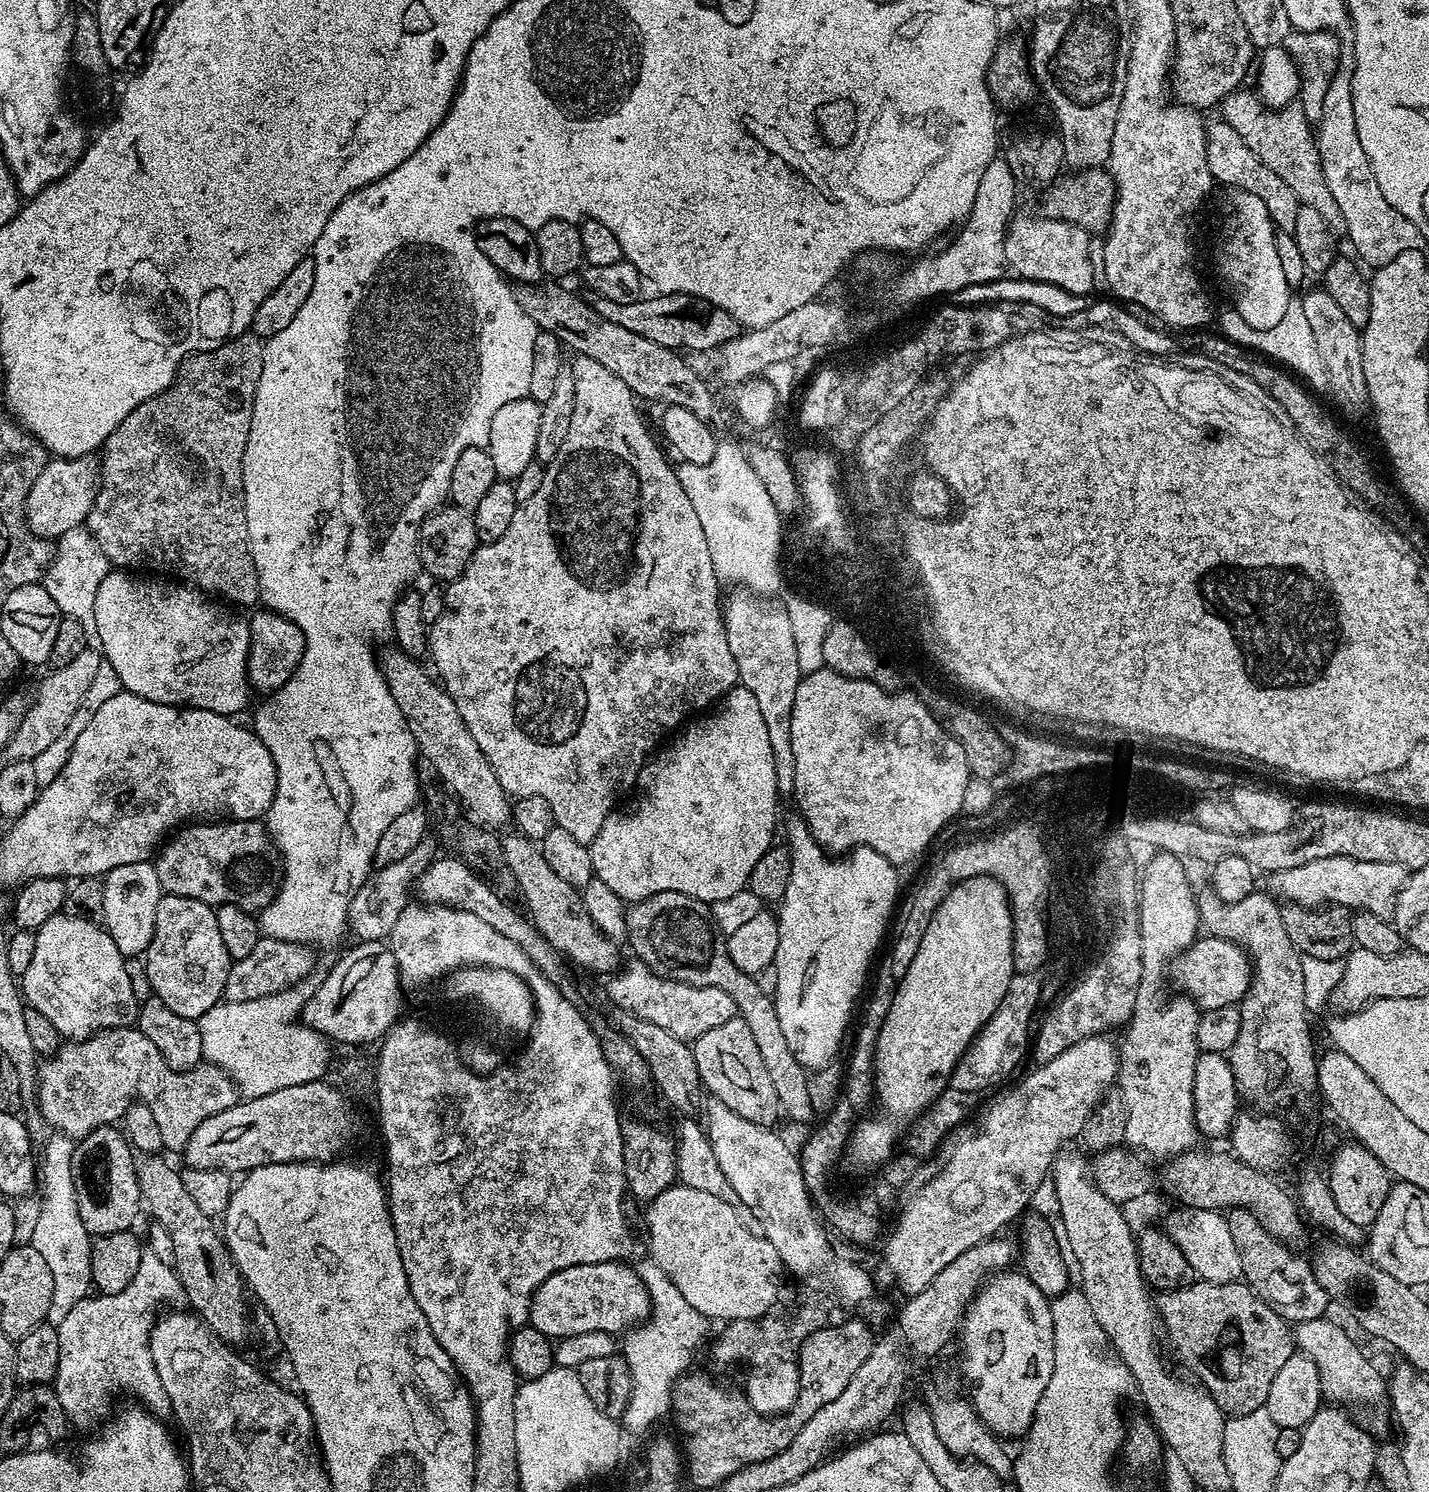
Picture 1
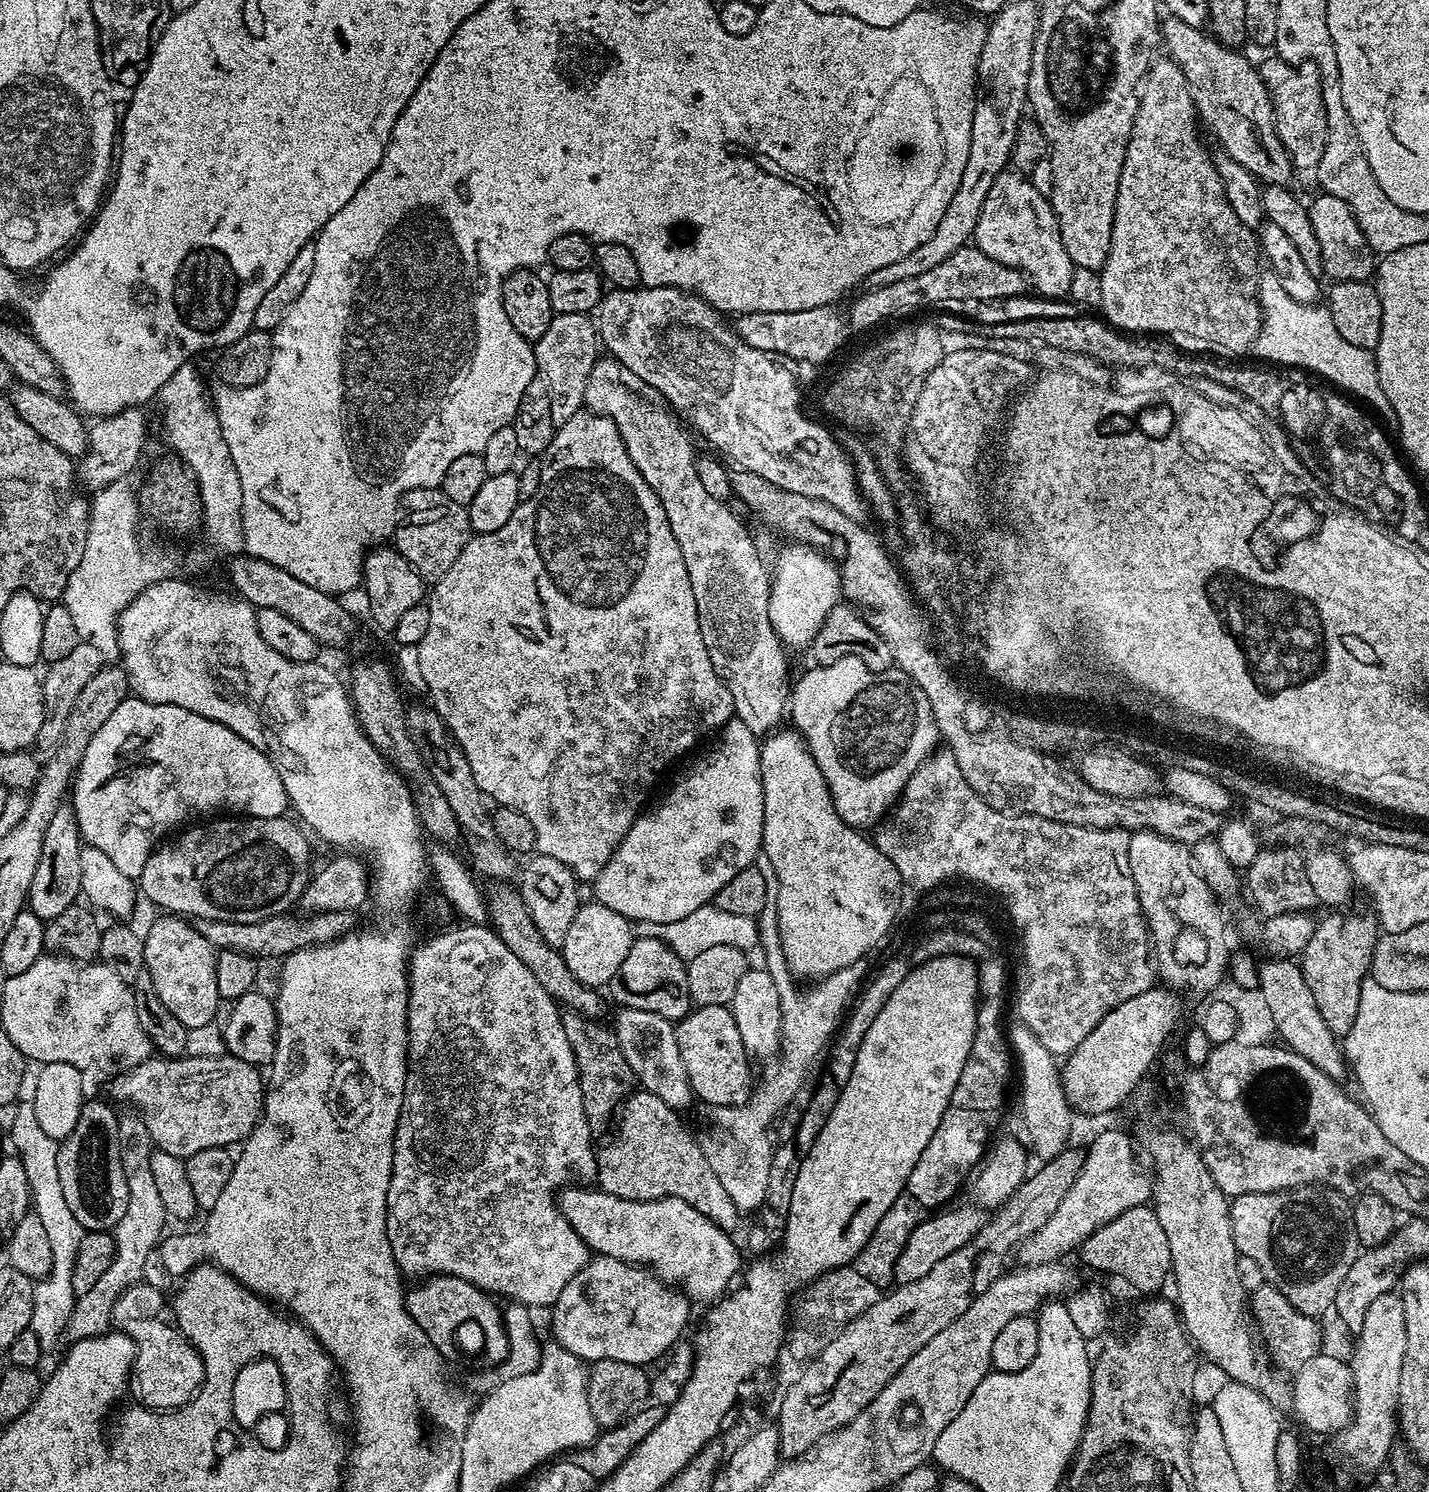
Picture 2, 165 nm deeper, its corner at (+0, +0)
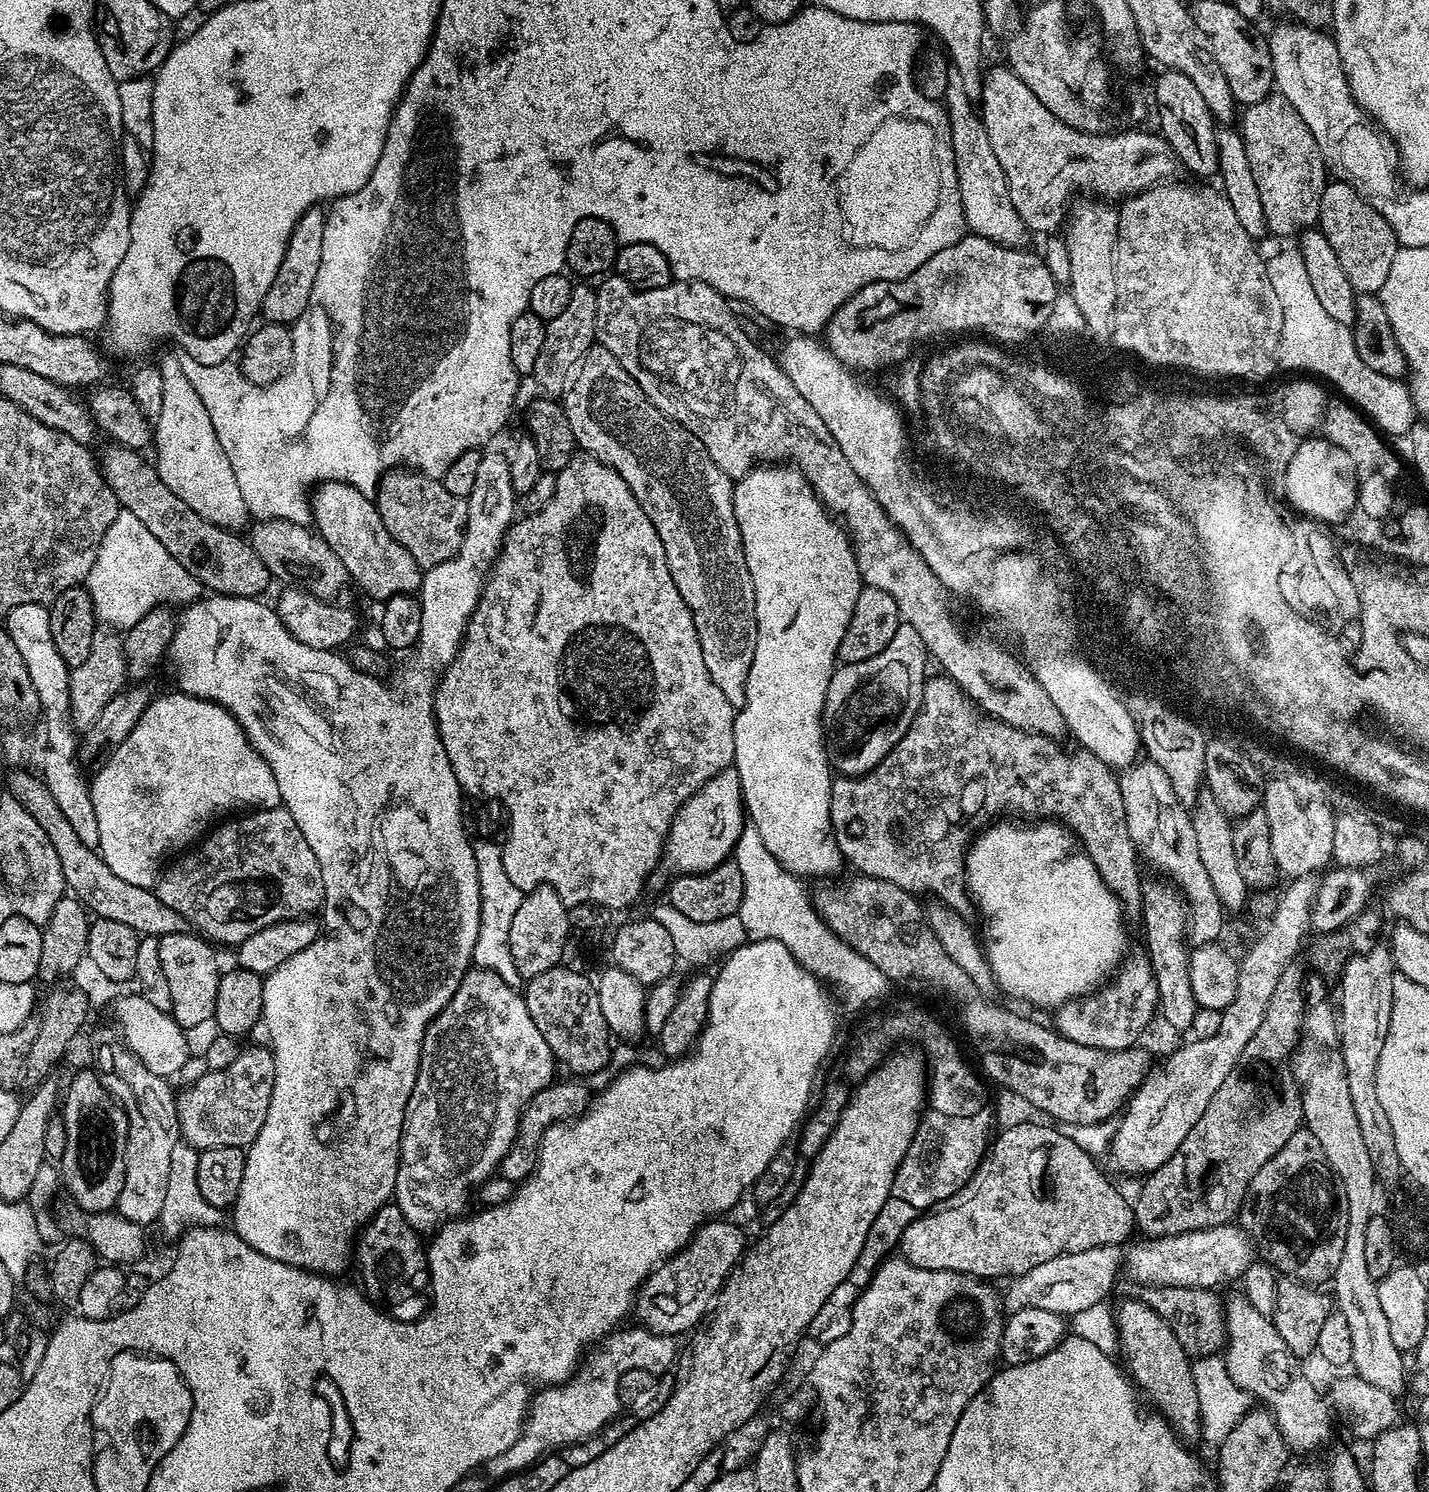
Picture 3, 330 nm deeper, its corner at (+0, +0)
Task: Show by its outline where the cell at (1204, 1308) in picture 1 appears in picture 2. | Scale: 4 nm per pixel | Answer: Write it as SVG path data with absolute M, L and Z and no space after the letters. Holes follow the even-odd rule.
M1266 1282L1258 1286L1256 1292L1251 1293L1250 1308L1254 1313L1254 1323L1262 1337L1262 1343L1267 1348L1272 1363L1281 1372L1294 1374L1299 1368L1306 1366L1310 1358L1321 1355L1323 1348L1320 1347L1324 1344L1324 1332L1320 1329L1321 1321L1315 1316L1302 1314L1302 1310L1294 1310L1286 1294L1282 1294L1282 1290L1278 1290L1273 1284Z

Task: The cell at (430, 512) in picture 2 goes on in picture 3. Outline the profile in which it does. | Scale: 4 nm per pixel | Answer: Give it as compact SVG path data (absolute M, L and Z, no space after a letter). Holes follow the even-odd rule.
M393 470L381 478L374 493L374 503L382 518L382 526L403 548L410 558L427 570L454 558L462 546L464 527L468 521L468 501L450 494L446 486L434 476L424 476L415 470Z

